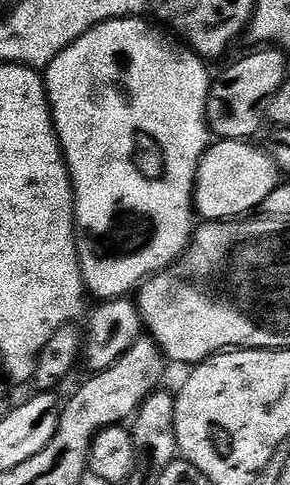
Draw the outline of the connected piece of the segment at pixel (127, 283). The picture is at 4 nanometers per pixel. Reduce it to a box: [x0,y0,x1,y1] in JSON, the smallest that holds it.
[44,17,212,301]

